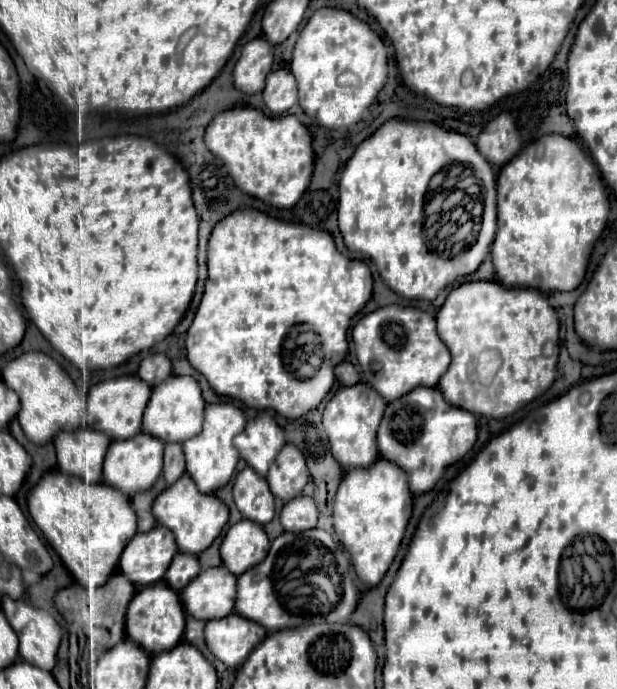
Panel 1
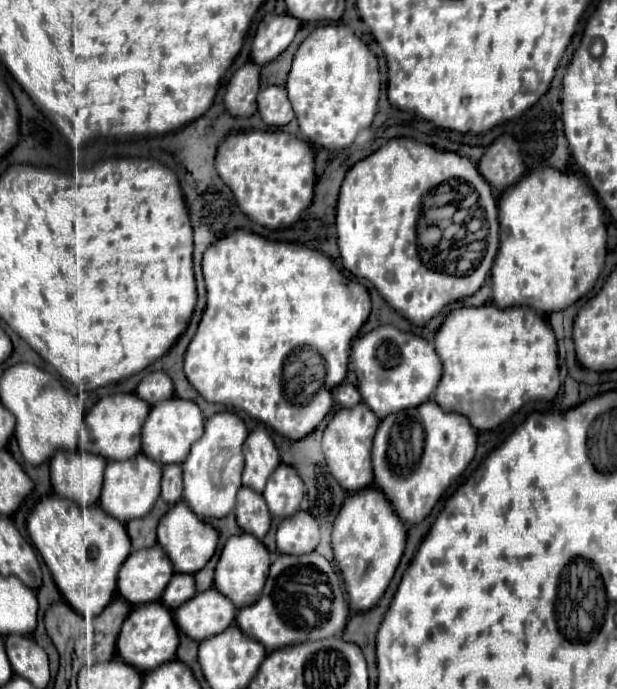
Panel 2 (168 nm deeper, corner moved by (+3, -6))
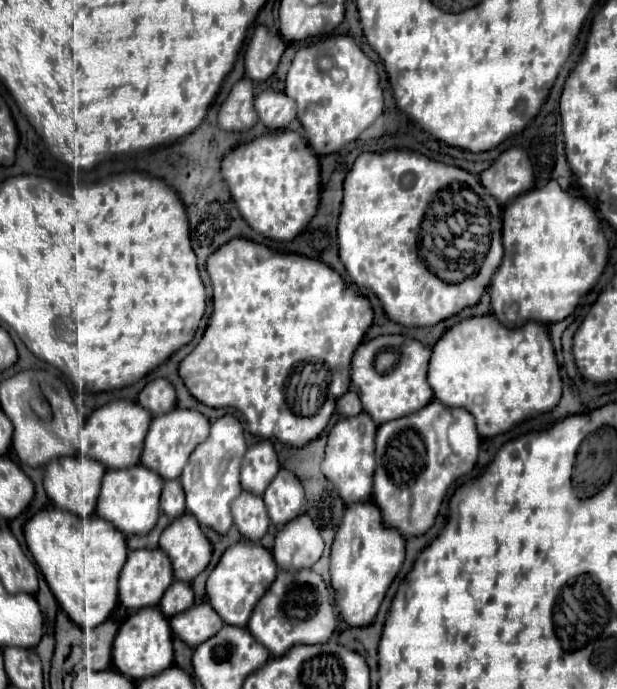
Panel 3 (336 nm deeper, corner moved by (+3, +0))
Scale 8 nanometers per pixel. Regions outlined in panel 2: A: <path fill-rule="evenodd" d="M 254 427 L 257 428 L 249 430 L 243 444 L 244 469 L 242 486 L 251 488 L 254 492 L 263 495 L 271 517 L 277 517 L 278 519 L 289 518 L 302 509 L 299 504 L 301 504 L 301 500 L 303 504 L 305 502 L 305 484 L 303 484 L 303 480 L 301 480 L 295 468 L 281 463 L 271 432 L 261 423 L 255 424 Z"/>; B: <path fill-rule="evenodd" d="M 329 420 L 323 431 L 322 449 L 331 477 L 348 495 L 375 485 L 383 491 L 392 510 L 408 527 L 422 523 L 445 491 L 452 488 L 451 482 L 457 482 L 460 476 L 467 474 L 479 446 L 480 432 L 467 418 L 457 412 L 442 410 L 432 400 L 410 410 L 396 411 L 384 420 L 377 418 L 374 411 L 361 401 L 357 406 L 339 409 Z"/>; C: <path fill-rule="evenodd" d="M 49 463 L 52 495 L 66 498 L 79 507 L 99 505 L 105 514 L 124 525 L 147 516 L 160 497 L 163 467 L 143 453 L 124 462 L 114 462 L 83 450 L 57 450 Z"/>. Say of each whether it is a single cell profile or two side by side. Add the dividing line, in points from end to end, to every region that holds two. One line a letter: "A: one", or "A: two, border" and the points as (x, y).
A: two, border (282, 463), (270, 474), (262, 493)
B: two, border (380, 420), (371, 443), (371, 464), (374, 484)
C: two, border (107, 460), (103, 470), (103, 481), (97, 501), (98, 504)

